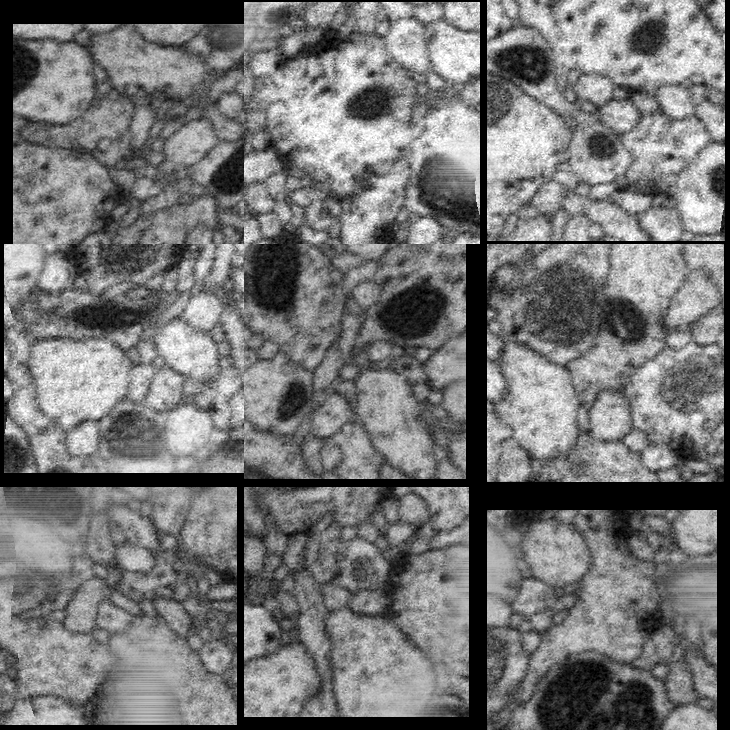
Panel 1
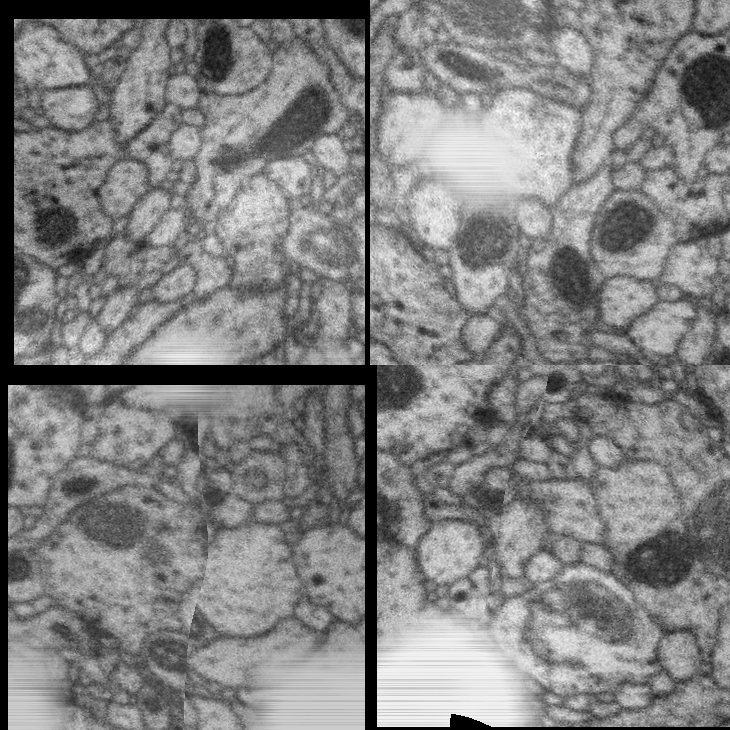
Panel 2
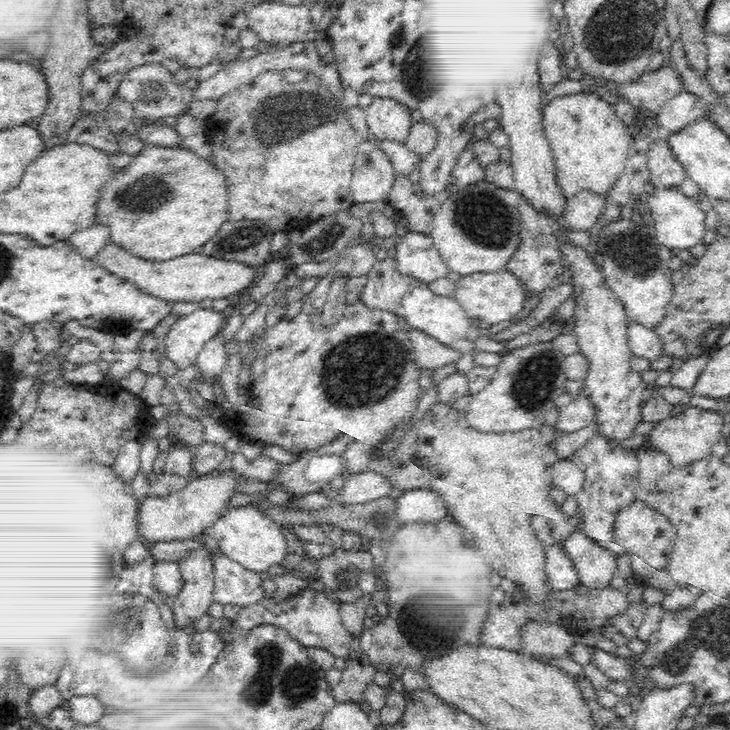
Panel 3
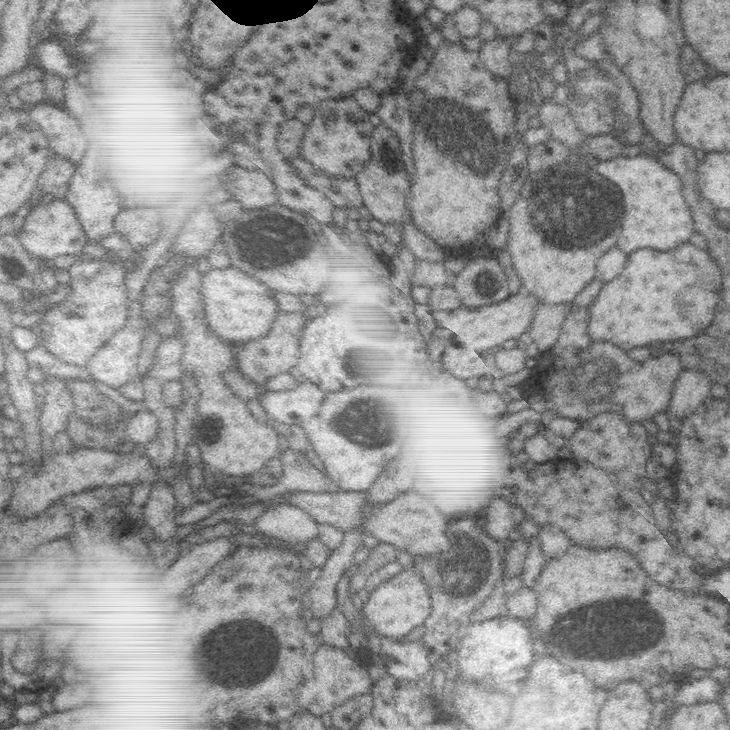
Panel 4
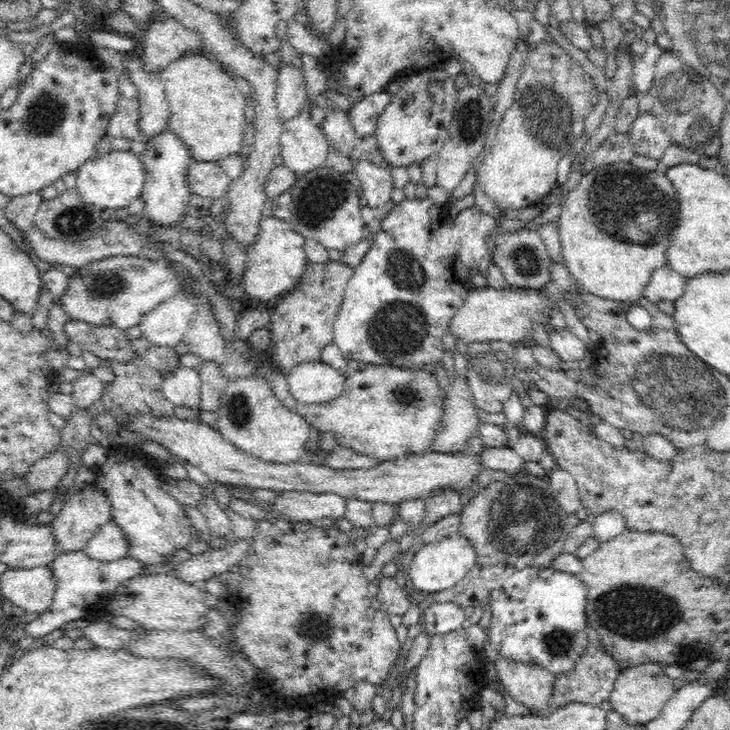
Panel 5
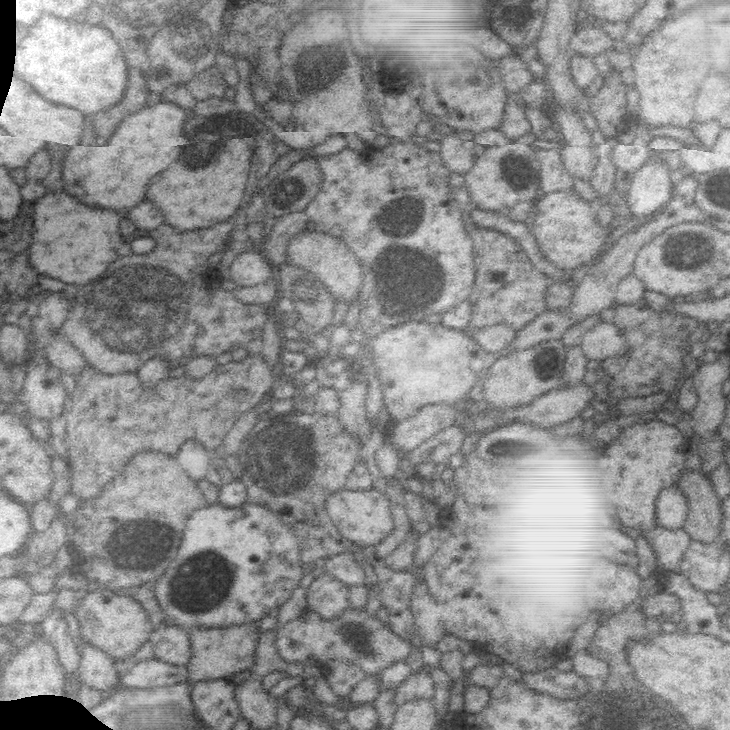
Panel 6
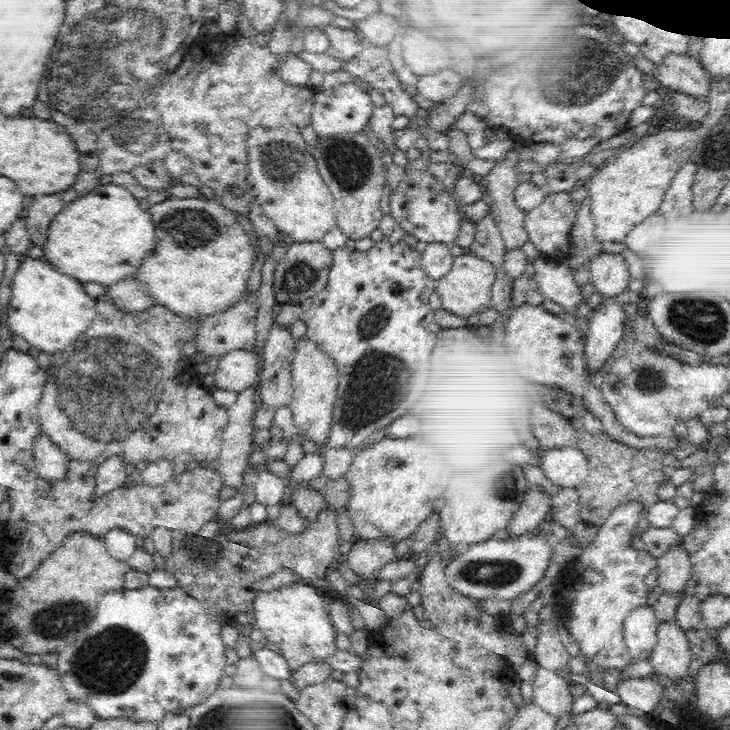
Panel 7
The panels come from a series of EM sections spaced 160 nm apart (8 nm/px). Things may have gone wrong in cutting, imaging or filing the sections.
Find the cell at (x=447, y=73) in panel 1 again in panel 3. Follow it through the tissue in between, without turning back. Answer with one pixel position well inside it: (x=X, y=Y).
(x=440, y=317)

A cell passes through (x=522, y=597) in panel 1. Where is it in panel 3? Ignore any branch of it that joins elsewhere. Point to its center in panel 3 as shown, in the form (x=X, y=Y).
(x=233, y=585)

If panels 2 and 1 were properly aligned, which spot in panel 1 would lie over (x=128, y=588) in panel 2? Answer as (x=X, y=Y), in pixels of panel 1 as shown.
(x=495, y=172)

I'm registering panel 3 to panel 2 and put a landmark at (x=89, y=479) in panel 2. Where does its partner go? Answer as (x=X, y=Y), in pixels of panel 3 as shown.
(x=305, y=67)

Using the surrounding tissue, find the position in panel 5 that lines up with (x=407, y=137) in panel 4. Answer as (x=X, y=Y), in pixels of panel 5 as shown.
(x=495, y=110)

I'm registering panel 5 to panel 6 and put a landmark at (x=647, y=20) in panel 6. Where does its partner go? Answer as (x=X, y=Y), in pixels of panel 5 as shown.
(x=228, y=55)

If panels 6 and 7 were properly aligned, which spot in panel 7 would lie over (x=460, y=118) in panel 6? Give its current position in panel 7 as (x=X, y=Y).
(x=407, y=223)

